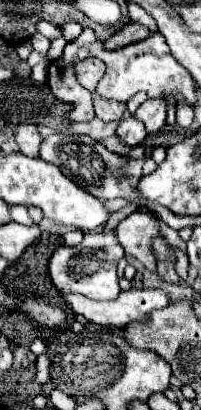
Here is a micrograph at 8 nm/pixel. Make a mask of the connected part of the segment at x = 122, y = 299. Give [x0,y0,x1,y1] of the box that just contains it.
[64,289,170,329]

